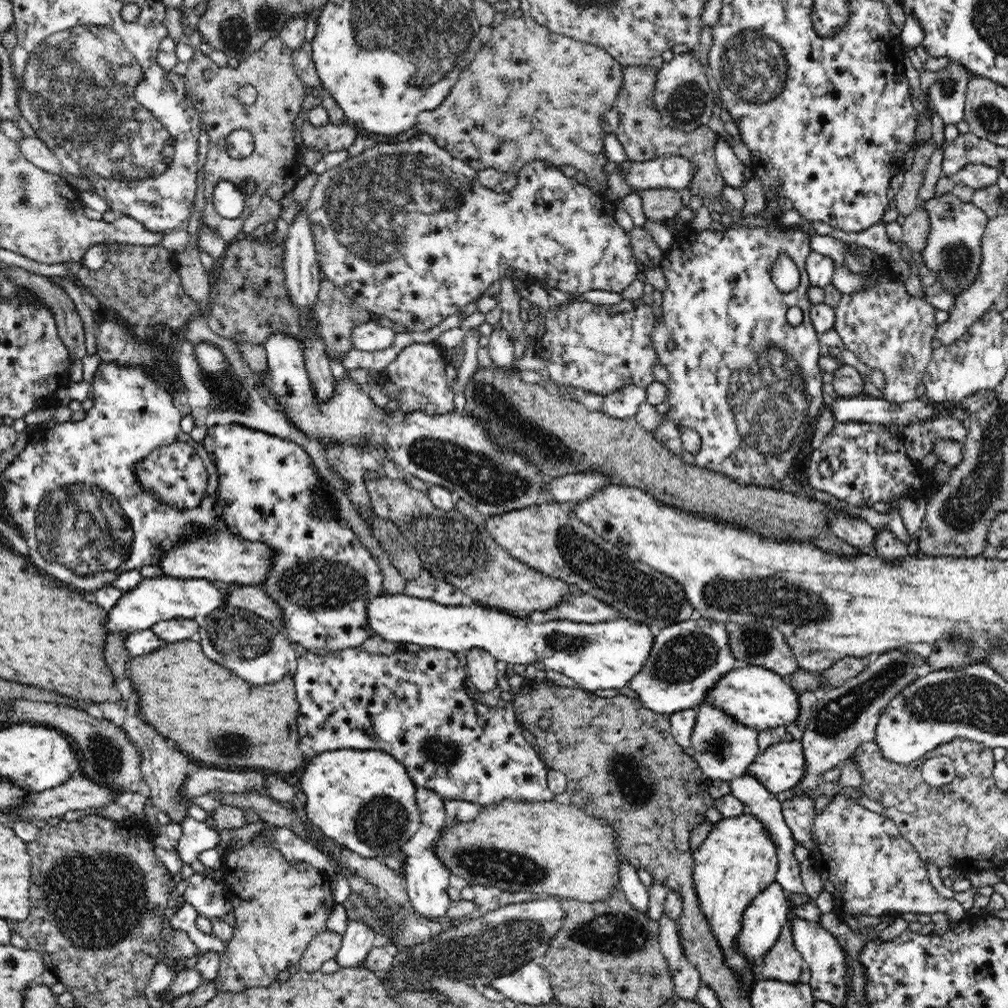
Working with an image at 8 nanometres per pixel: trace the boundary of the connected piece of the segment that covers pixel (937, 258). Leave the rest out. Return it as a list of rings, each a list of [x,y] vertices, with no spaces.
[[[952,192],[920,201],[920,207],[929,213],[931,221],[929,237],[919,255],[920,260],[938,275],[944,289],[950,289],[955,298],[977,279],[982,254],[981,240],[989,218],[978,206],[962,201]]]

